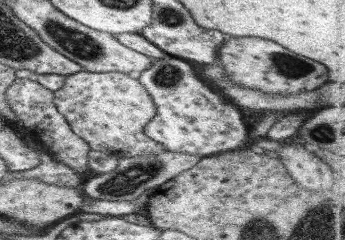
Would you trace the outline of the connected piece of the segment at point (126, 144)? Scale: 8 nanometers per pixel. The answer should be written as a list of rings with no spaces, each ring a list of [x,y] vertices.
[[[81,70],[66,76],[63,87],[54,92],[54,104],[71,129],[90,145],[91,150],[126,157],[166,152],[163,151],[164,147],[149,139],[143,131],[143,127],[155,115],[155,103],[145,87],[125,73]]]

